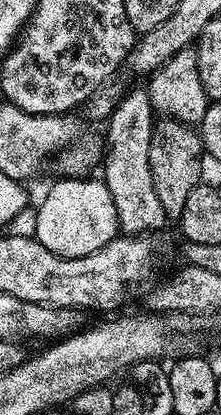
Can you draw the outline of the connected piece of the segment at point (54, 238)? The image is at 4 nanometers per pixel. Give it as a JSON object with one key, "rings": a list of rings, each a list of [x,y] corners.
{"rings":[[[65,176],[45,194],[45,199],[36,207],[38,214],[37,242],[43,244],[51,252],[64,258],[87,256],[99,248],[106,246],[113,238],[118,237],[119,227],[113,197],[104,181],[93,179],[93,176]]]}

